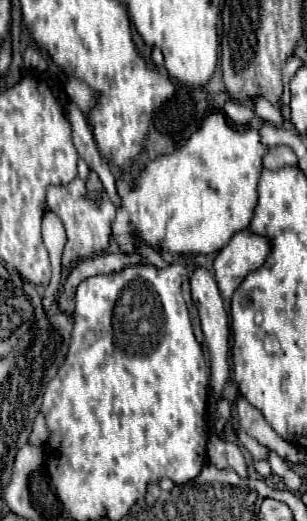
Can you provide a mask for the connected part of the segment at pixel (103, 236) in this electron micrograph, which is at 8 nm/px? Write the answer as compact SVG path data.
M78 177L72 179L68 185L50 185L48 193L46 193L46 207L62 217L66 233L68 233L68 241L66 241L66 247L62 253L62 267L64 269L70 269L72 261L76 261L76 259L106 253L110 247L112 221L116 217L116 207L112 205L112 201L108 199L106 193L102 193L100 203L92 203L86 197L86 193L88 193L86 183Z

